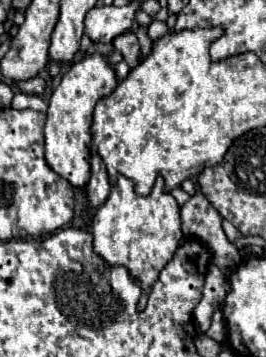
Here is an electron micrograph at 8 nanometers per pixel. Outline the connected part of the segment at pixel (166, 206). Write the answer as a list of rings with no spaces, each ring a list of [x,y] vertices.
[[[118,176],[118,182],[112,188],[108,200],[94,216],[92,236],[94,252],[108,266],[124,266],[142,288],[138,302],[138,312],[142,312],[146,308],[146,298],[152,284],[158,280],[158,274],[172,260],[176,248],[184,240],[184,234],[180,230],[180,208],[176,200],[168,192],[164,192],[162,178],[156,180],[148,196],[138,196],[134,192],[132,180]]]

